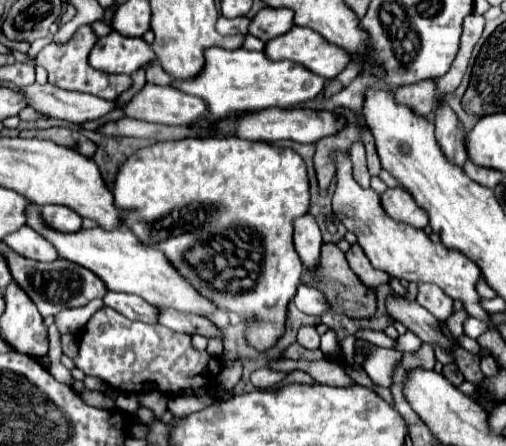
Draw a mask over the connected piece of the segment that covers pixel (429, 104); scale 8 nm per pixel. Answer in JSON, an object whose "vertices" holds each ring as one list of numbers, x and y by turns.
{"vertices":[[420,80,414,84,406,84,396,90,396,100,414,108,418,114,428,116,434,110,436,100,436,82,434,80]]}

